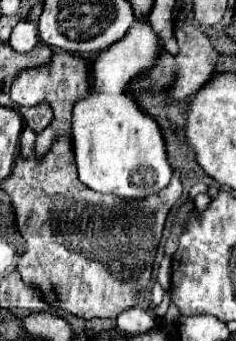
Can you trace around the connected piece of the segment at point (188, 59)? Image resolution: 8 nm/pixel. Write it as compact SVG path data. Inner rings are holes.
M189 23L175 25L175 39L179 43L179 55L175 57L179 77L167 95L181 99L197 93L199 87L211 79L219 53L213 49L207 35Z

